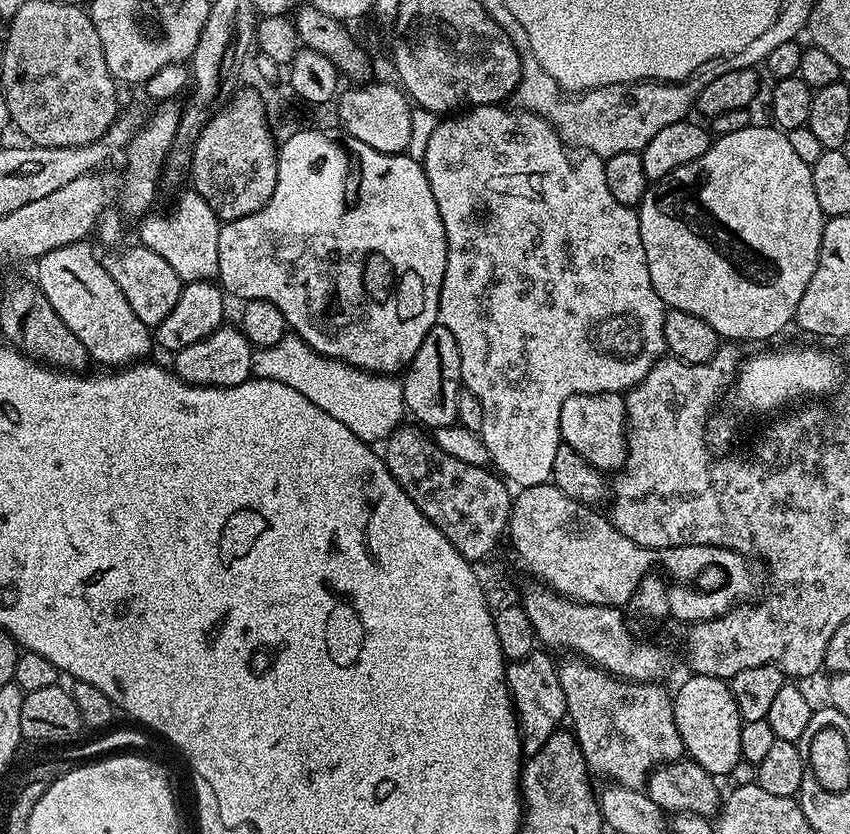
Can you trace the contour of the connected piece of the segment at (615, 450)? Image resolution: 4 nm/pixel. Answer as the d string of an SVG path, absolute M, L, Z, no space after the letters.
M621 393L574 394L562 402L561 441L578 450L586 462L605 474L615 473L624 466L624 460L628 456L627 426L628 415Z

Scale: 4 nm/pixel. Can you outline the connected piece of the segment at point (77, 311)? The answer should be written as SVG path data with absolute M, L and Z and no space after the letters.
M81 242L62 246L58 250L50 250L46 255L41 256L34 264L35 282L42 290L42 294L46 294L46 302L54 306L54 314L58 314L58 318L62 318L66 326L70 326L72 333L78 337L78 342L86 346L89 357L95 363L97 360L100 366L127 366L143 361L147 357L144 355L154 348L153 329L144 324L142 318L134 314L134 310L130 310L130 302L126 302L126 294L118 290L118 282L110 278L110 274L104 269L101 257L99 255L96 257L92 253L90 245L91 243Z

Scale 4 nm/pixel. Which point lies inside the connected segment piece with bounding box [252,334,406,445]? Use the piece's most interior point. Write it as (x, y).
(370, 405)

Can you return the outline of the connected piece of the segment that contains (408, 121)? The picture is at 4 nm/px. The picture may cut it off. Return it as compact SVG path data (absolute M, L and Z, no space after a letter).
M364 84L349 92L341 91L334 109L336 108L336 116L340 119L339 127L358 138L358 142L366 142L366 146L379 152L404 154L409 151L408 143L412 140L414 108L403 87L393 84Z

